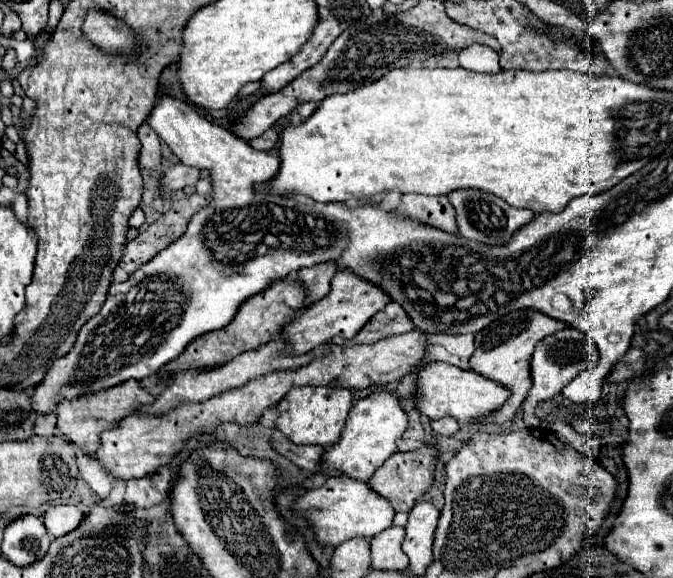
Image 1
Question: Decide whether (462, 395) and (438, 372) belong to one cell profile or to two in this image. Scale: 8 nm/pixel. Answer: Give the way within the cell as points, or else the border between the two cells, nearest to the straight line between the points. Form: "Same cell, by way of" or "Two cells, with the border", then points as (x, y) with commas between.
Same cell, by way of (462, 392)

